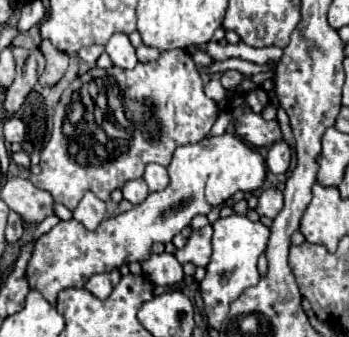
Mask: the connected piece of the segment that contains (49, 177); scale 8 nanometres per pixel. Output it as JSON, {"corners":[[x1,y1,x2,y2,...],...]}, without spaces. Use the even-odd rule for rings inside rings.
{"corners":[[184,49,166,51,152,63,138,63,130,71,120,71,118,87,122,93,126,119,132,127,130,151,110,161,104,161,98,167,94,165,84,167,76,163,68,151,68,137,62,133,66,109,58,105,54,114,52,137,40,155,42,171,38,175,30,173,28,177,36,187,50,191,54,201,62,203,70,211,74,211,74,207,80,203,86,191,92,191,98,199,108,201,114,189,122,189,124,183,130,179,140,179,148,163,158,163,158,165,168,167,174,155,174,149,186,143,202,141,210,133,218,117,218,105,216,101,204,95,202,77,190,53]]}

